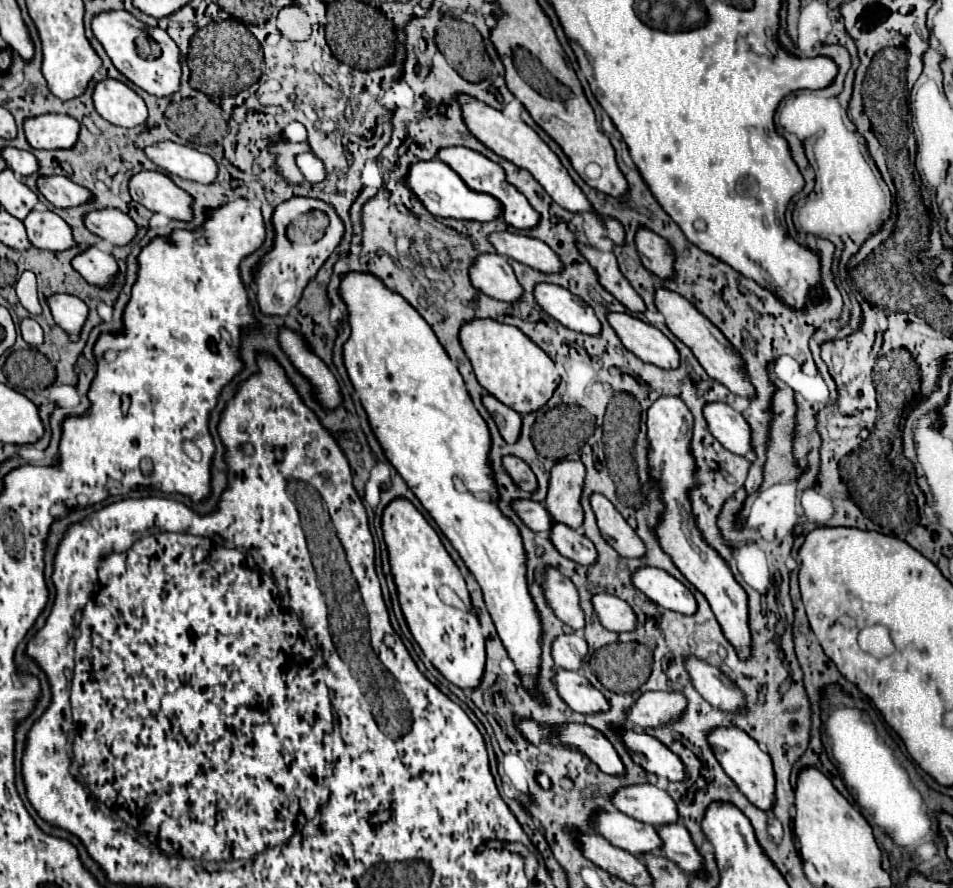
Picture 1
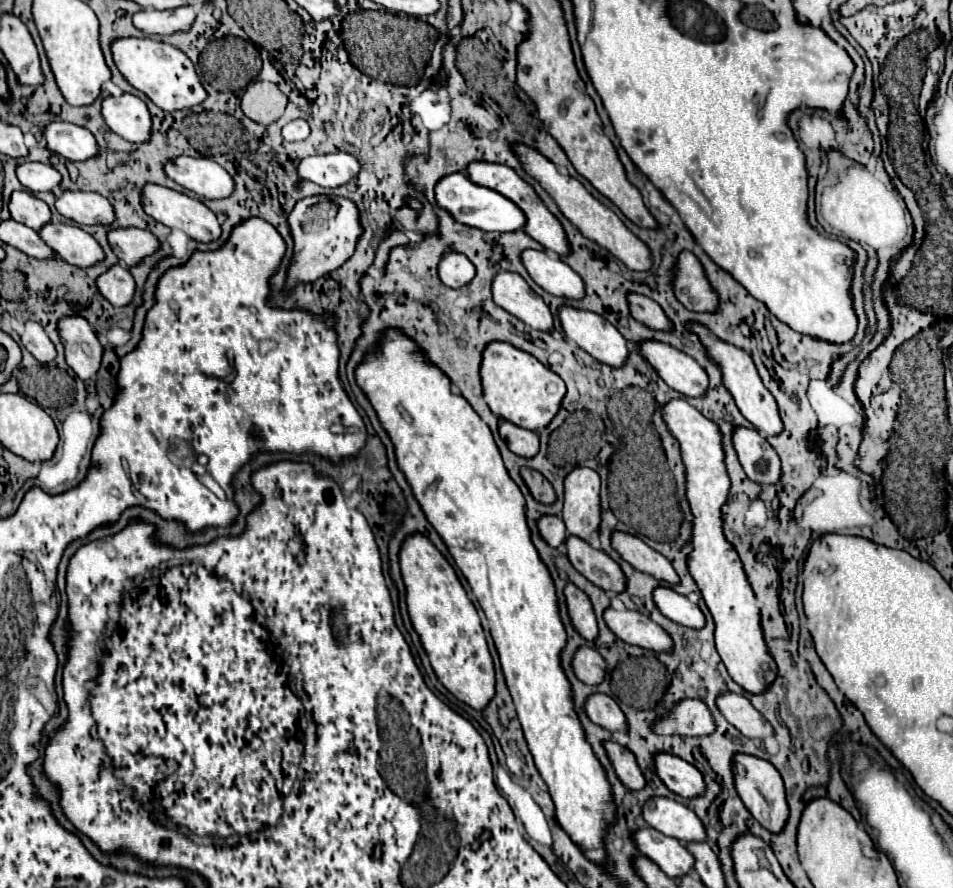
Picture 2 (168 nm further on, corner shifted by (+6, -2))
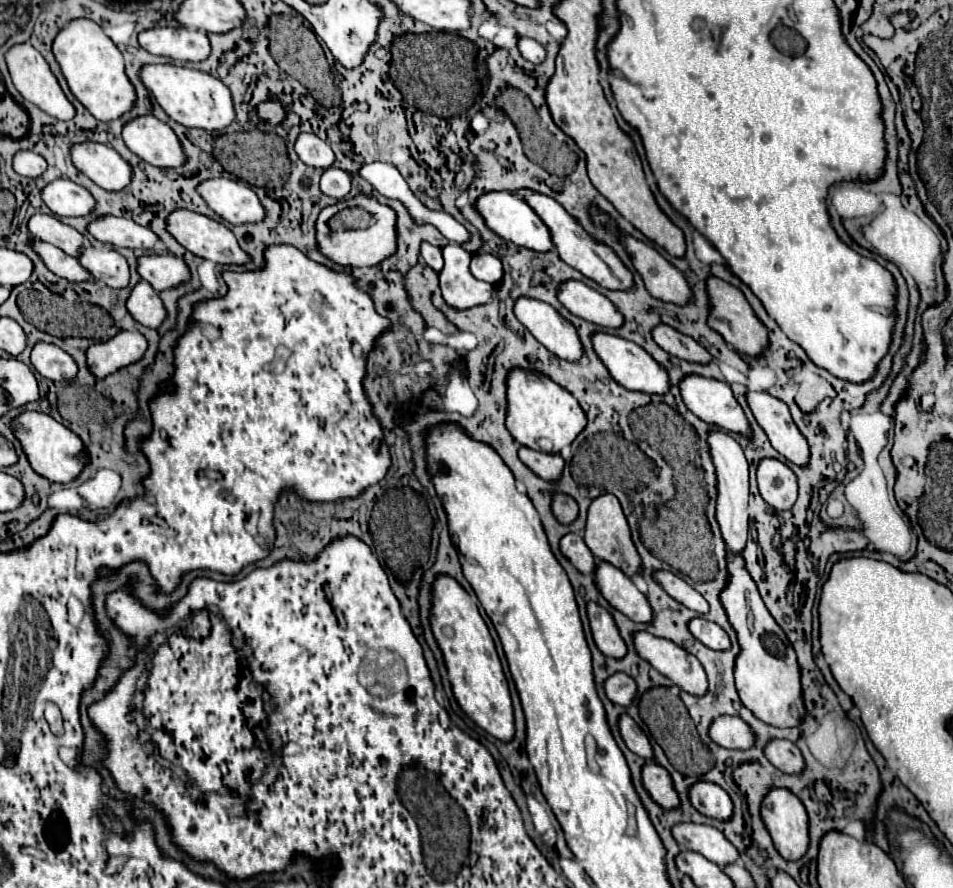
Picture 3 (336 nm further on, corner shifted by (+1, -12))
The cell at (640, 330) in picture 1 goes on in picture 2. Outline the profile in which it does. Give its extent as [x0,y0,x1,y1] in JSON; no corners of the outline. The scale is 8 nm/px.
[640,343,708,397]

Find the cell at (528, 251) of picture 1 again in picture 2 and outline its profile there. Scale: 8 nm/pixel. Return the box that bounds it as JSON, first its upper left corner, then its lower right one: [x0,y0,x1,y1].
[522,249,586,299]

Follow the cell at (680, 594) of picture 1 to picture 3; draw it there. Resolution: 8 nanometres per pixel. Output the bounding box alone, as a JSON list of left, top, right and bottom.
[689,617,729,649]

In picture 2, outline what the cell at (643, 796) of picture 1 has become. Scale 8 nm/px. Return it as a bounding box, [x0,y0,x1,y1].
[642,797,708,843]

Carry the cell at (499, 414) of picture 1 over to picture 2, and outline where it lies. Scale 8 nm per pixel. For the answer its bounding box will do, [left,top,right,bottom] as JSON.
[500,423,540,457]

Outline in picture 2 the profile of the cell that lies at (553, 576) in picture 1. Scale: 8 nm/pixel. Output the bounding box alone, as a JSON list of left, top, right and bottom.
[564,583,598,643]

